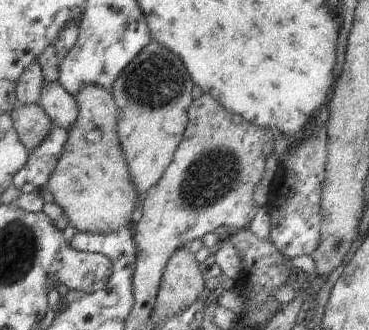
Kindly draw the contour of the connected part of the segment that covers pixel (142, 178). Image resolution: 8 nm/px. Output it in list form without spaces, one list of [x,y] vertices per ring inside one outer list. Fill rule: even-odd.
[[[157,40],[151,42],[115,82],[111,93],[121,109],[118,132],[142,200],[162,182],[186,138],[190,109],[195,101],[193,89],[195,81],[183,59]],[[137,117],[141,117],[141,123],[135,121]]]

